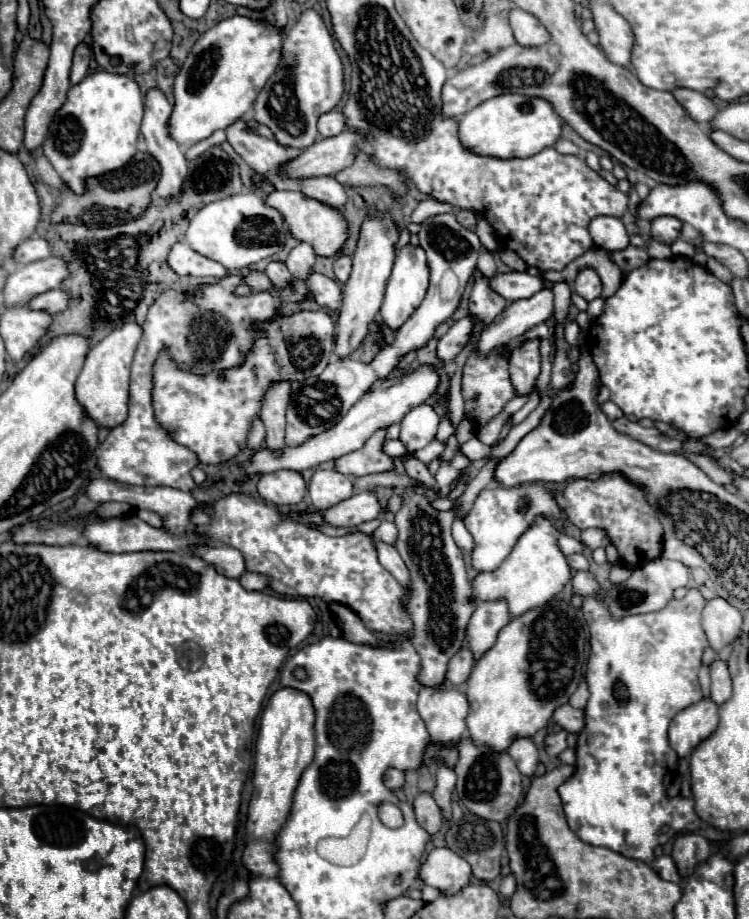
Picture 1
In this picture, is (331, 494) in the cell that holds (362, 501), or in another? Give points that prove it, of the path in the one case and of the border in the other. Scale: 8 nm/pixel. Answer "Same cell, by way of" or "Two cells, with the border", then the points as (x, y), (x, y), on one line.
Two cells, with the border (308, 503), (316, 509), (327, 509), (350, 498), (355, 493)

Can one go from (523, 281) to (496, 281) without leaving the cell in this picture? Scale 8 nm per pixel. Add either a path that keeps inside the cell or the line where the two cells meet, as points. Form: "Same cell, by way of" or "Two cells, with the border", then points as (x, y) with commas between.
Same cell, by way of (506, 278)

